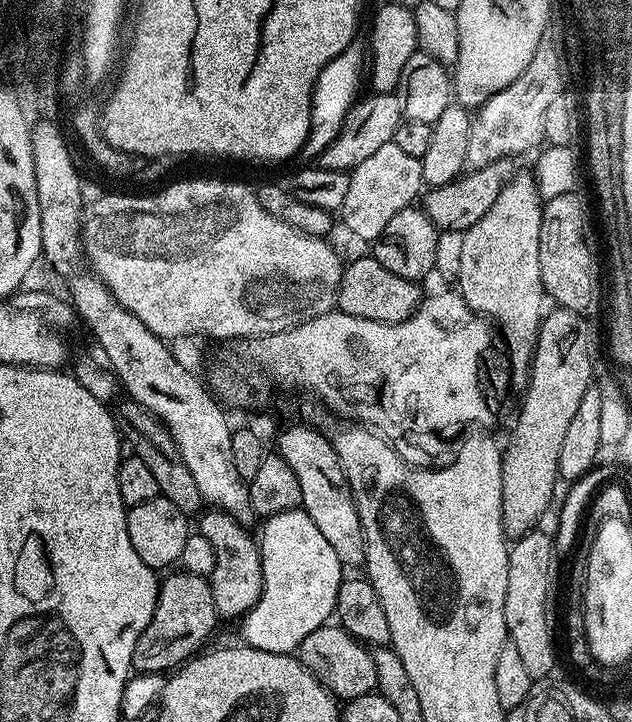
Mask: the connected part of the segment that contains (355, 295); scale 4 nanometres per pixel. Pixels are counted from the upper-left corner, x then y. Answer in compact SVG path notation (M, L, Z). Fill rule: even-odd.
M364 254L364 256L358 257L353 264L349 263L345 267L340 283L340 292L336 295L336 303L339 311L346 314L354 314L358 318L370 318L374 322L390 322L393 324L394 322L402 322L416 313L416 309L422 303L420 288L421 285L417 281L398 278L398 274L386 270L386 266L382 266L382 262L378 262L370 254Z

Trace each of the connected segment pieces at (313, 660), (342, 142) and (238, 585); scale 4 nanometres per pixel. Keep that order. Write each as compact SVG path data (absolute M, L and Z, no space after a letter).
M329 622L314 630L314 634L306 634L299 646L298 658L337 701L347 702L377 691L378 670L374 670L372 652L339 623Z
M377 92L368 94L365 100L357 99L345 115L337 136L318 157L319 167L351 174L370 154L379 148L393 143L395 131L404 120L404 103L396 92Z
M204 510L199 513L198 534L206 538L212 547L216 561L210 577L216 615L221 621L239 621L258 602L262 594L262 562L260 546L255 539L247 536L245 529L237 524L227 512Z

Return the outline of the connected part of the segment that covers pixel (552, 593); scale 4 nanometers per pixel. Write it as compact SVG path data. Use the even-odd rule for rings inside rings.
M540 531L527 532L509 547L506 606L504 607L509 641L514 646L514 650L518 650L518 655L522 657L526 671L536 682L551 677L548 675L551 674L552 667L556 664L556 616L552 611L556 608L556 558L558 556L554 551L553 537L549 533L547 536L546 533Z

